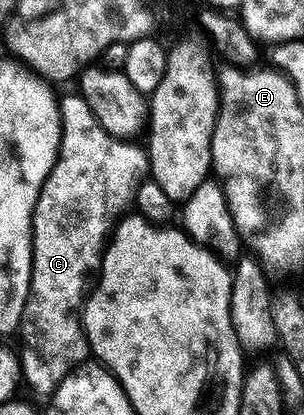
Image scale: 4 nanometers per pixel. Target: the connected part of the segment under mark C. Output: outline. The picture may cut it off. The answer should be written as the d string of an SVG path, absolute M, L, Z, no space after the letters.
M71 92L58 99L59 108L59 159L56 160L54 168L49 172L49 176L45 180L45 184L41 188L41 192L37 196L37 204L33 212L33 220L31 221L31 251L33 252L33 264L31 265L31 291L27 297L25 304L25 312L23 313L23 324L21 327L21 335L23 334L23 352L20 351L18 361L21 365L22 379L32 386L39 394L50 396L54 394L55 390L61 384L61 380L65 380L65 376L71 373L77 366L82 366L88 361L89 347L87 345L87 338L83 335L83 323L81 321L81 307L85 297L85 291L89 286L89 278L87 282L87 273L94 271L98 267L99 259L102 257L105 241L108 239L113 225L120 217L123 211L132 205L137 189L137 179L139 173L148 169L149 163L147 160L147 151L142 145L134 146L134 141L126 138L115 138L108 130L101 128L101 124L97 120L97 116L93 116L93 112L89 108L89 104L85 104L85 100L78 94L78 92Z

